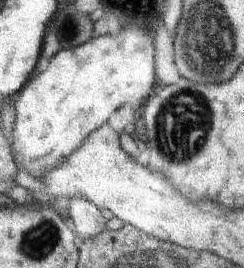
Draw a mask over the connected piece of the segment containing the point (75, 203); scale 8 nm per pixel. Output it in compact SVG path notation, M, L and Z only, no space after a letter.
M84 196L70 198L70 208L66 213L74 221L74 230L83 242L94 240L98 238L98 234L107 230L107 220L98 212L98 207L88 202Z

